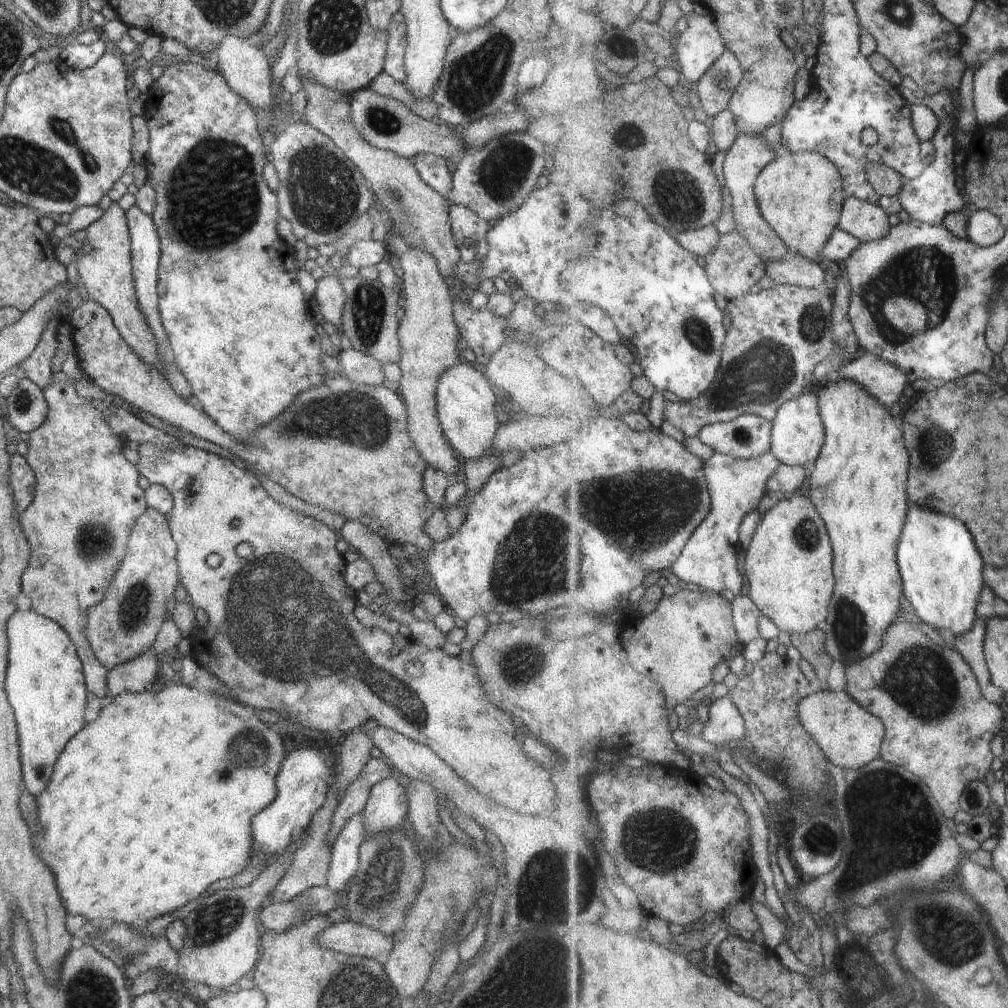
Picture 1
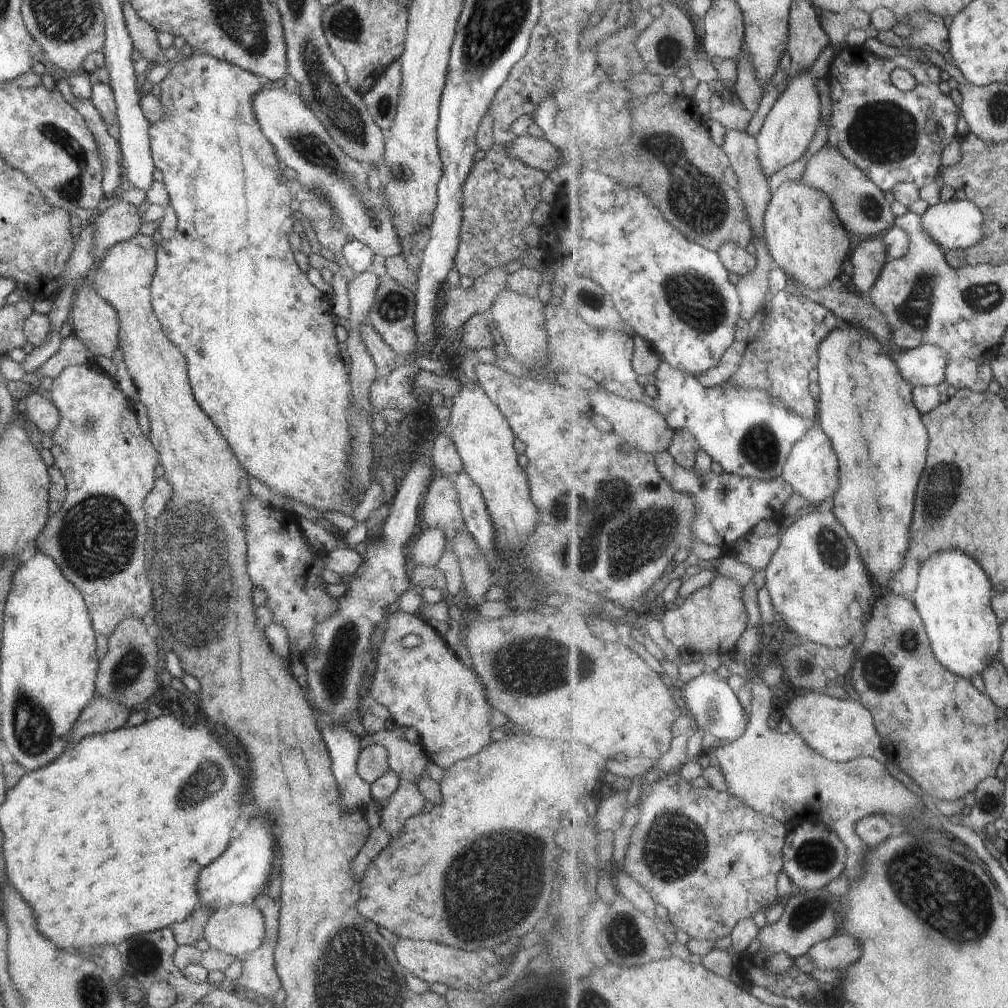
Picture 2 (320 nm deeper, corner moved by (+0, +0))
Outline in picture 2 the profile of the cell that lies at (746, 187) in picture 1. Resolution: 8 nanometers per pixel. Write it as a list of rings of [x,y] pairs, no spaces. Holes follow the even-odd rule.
[[[809,70],[796,75],[787,84],[786,90],[777,100],[772,112],[768,114],[764,126],[757,136],[761,146],[761,163],[764,165],[769,177],[776,174],[778,170],[782,170],[784,166],[802,160],[806,156],[806,150],[810,148],[810,144],[814,142],[814,138],[816,138],[816,134],[820,130],[820,124],[822,124],[822,98],[820,98],[820,92],[816,89],[817,80],[820,80],[820,78]]]

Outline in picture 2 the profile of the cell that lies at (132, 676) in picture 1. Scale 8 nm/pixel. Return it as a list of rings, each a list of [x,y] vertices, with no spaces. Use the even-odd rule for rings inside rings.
[[[94,698],[80,713],[69,732],[69,743],[78,742],[84,737],[107,733],[121,729],[132,710],[123,707],[118,702],[108,699]]]

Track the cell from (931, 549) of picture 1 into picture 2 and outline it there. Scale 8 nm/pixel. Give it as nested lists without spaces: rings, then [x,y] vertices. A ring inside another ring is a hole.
[[[944,552],[921,566],[914,601],[928,626],[934,652],[960,676],[983,676],[1001,658],[1002,622],[993,607],[994,596],[994,584],[986,570],[964,552]]]

